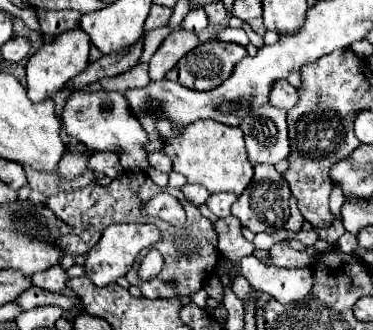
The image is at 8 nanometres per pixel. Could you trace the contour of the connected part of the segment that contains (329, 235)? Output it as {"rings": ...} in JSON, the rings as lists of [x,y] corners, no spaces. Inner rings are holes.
{"rings":[[[334,216],[334,221],[329,229],[313,229],[322,240],[329,243],[336,243],[337,240],[346,232],[342,220],[339,217]]]}

